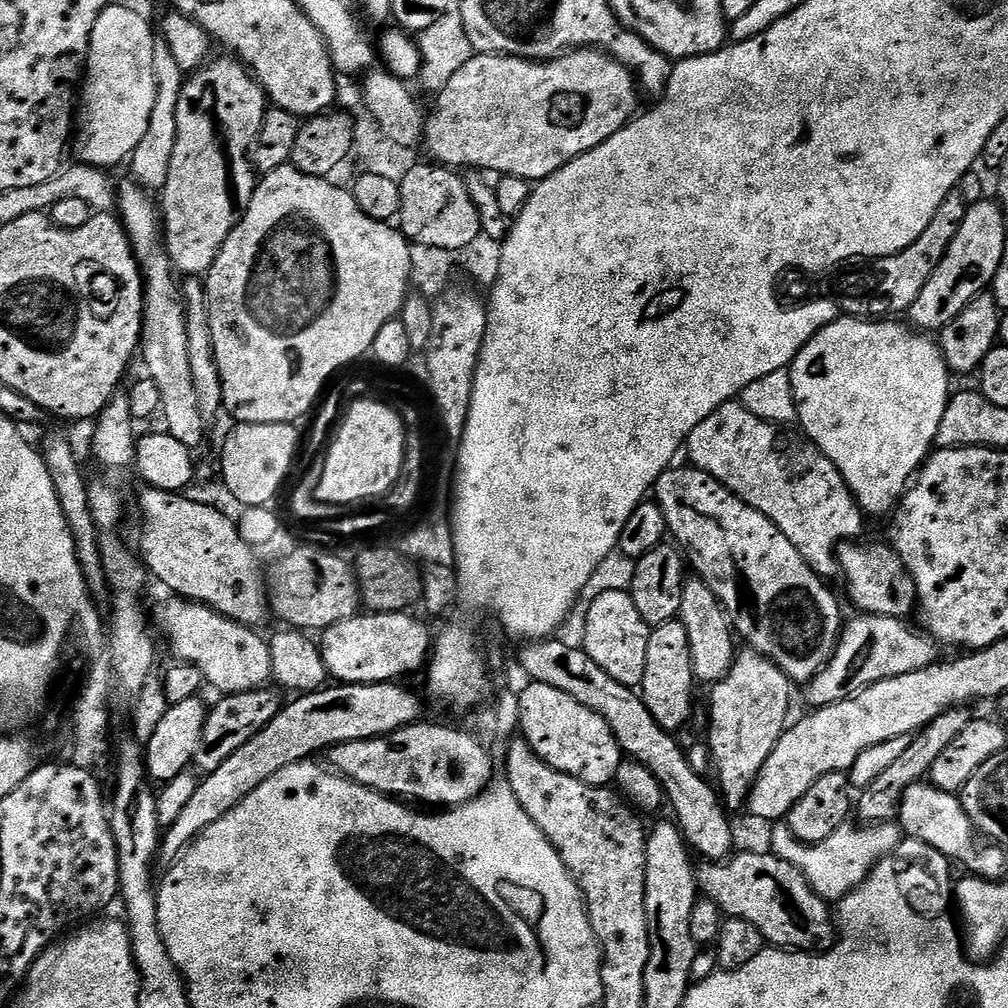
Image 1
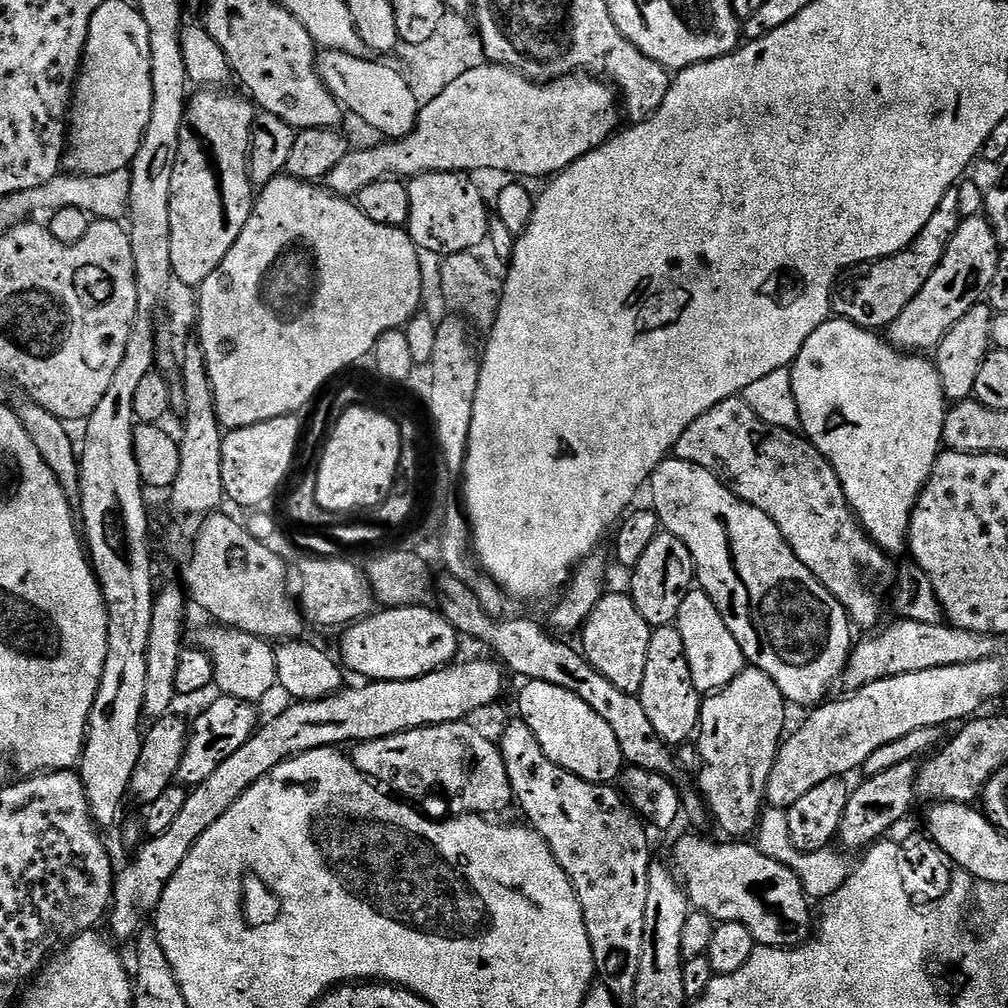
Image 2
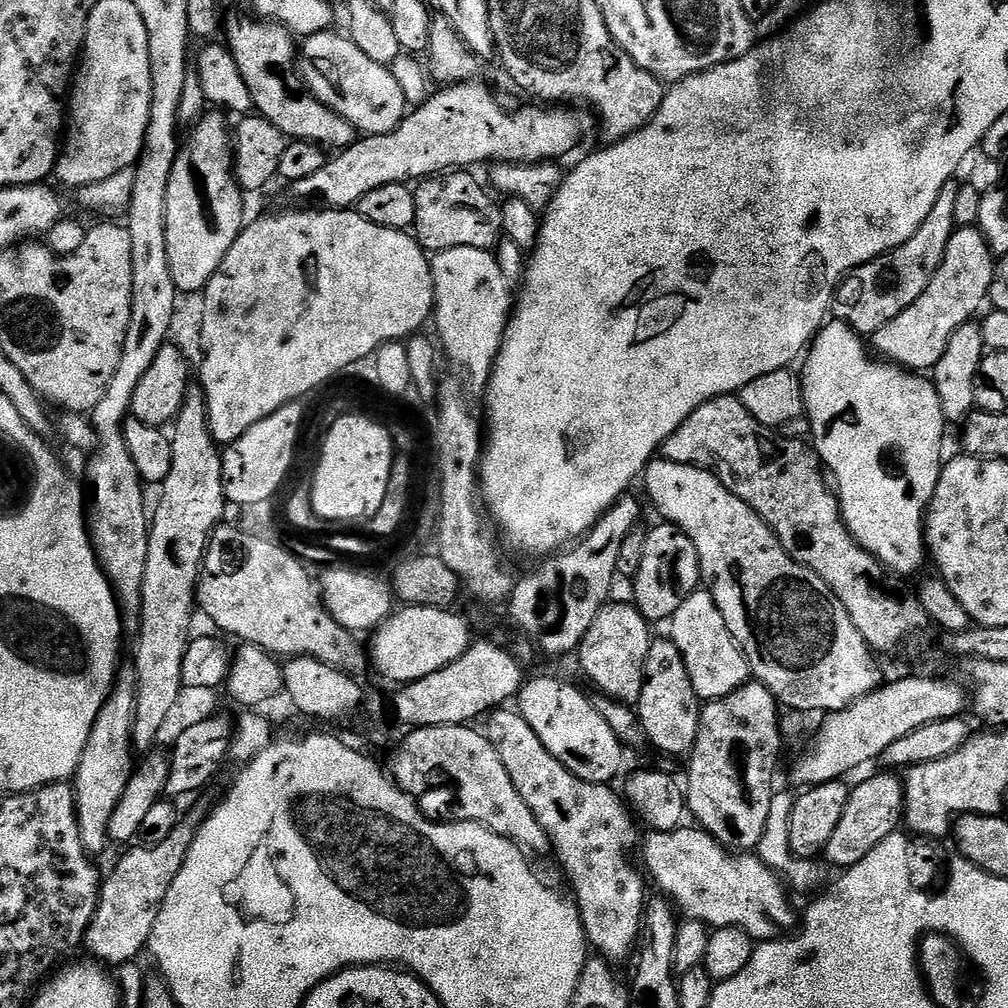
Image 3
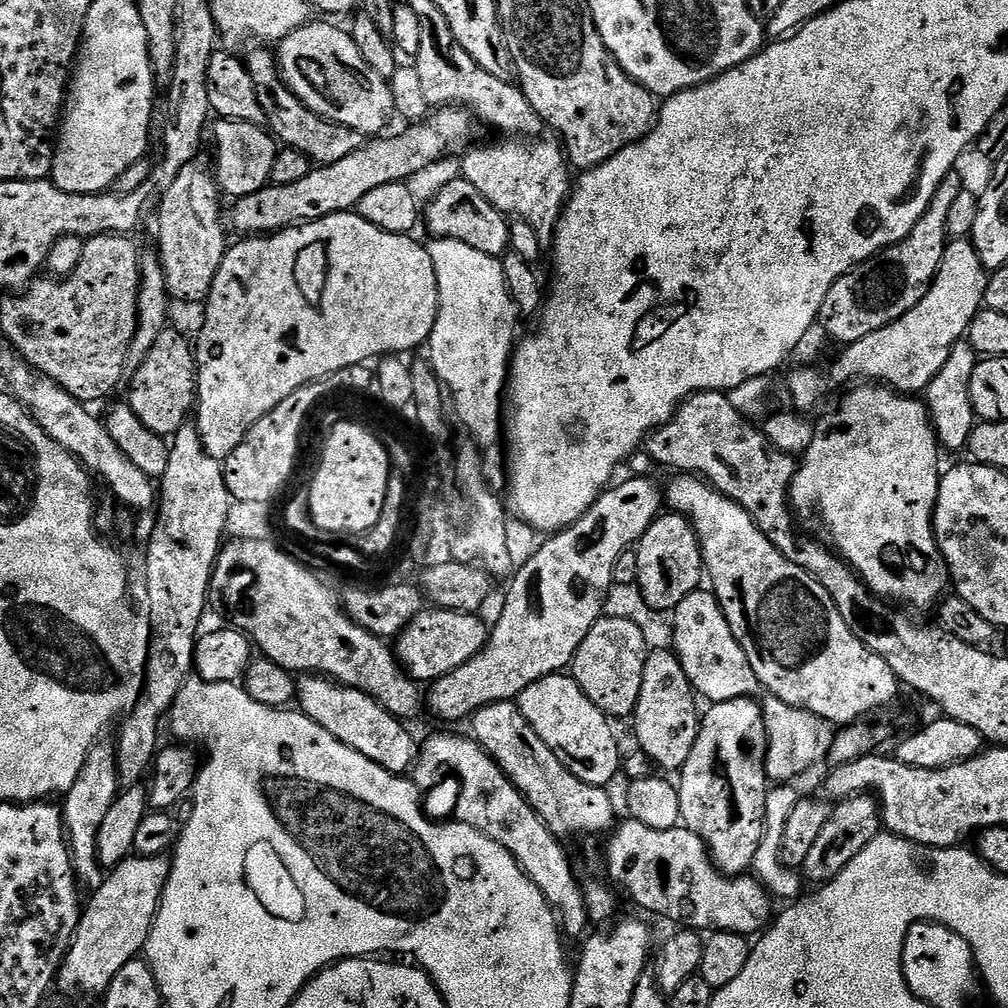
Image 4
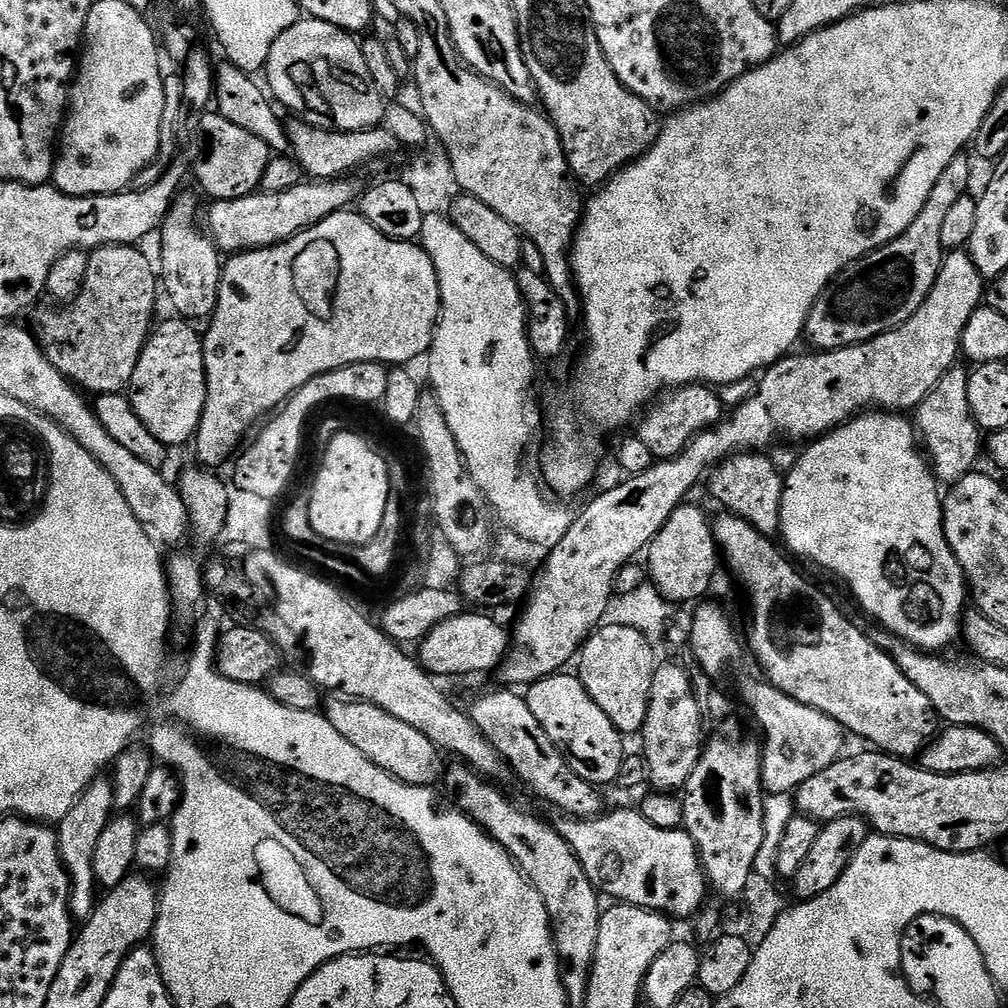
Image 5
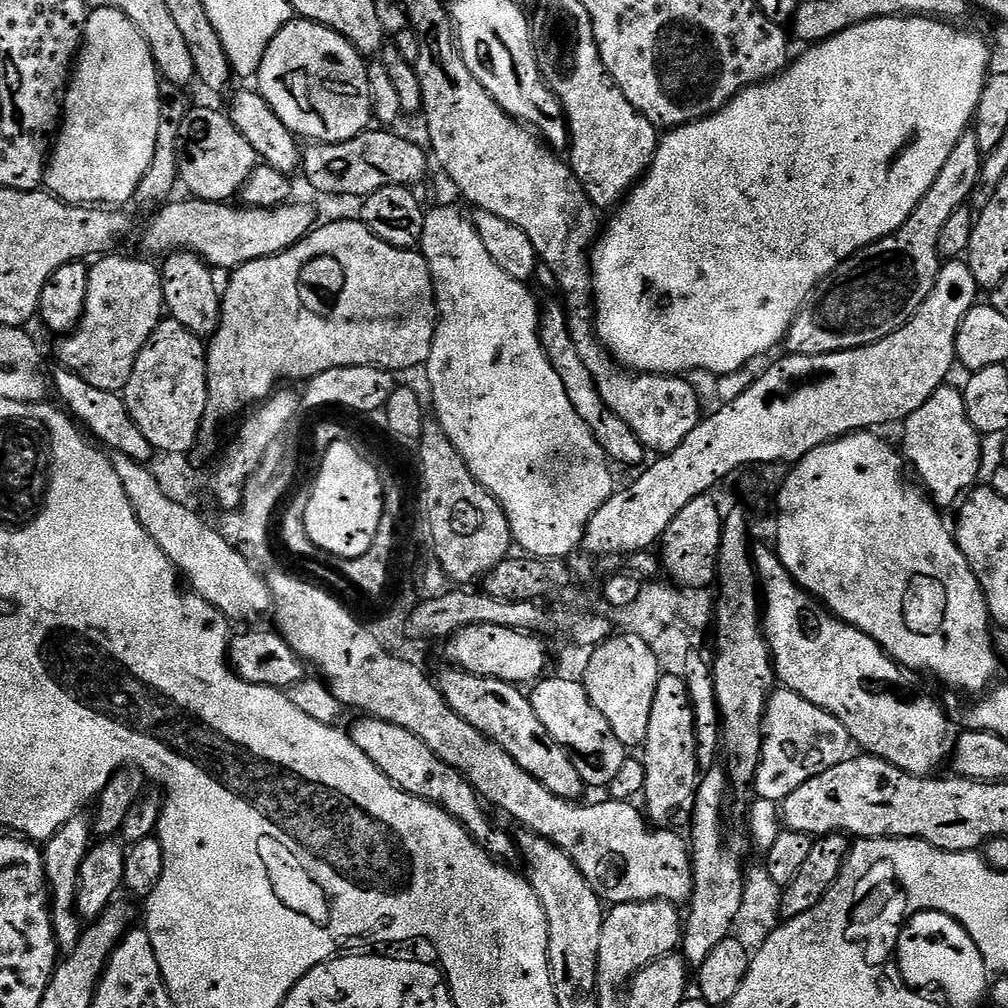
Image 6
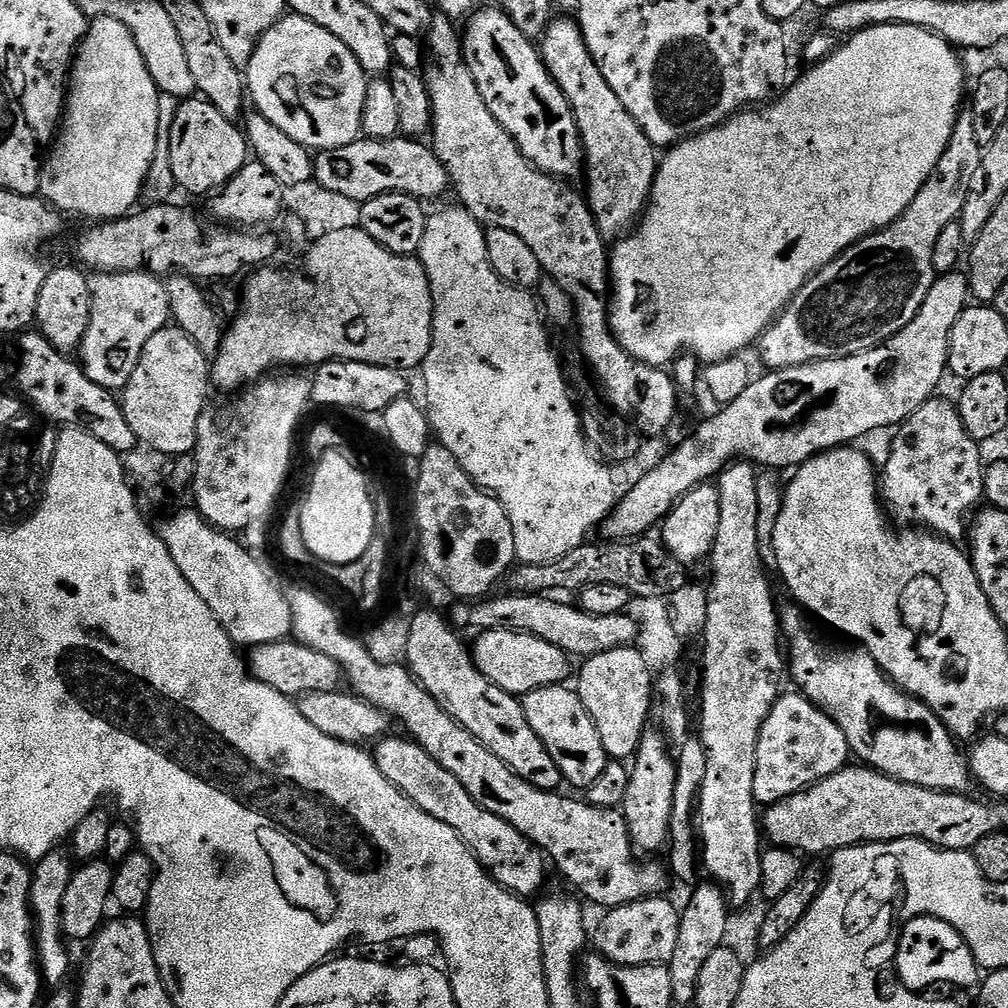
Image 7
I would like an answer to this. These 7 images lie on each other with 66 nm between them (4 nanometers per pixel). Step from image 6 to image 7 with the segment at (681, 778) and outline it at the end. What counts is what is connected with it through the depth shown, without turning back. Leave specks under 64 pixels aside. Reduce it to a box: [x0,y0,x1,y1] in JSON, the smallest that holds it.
[622,731,678,853]

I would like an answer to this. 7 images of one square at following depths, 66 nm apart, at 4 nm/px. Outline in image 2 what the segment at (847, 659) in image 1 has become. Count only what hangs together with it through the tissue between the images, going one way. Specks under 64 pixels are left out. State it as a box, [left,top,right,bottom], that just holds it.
[842,619,1001,690]

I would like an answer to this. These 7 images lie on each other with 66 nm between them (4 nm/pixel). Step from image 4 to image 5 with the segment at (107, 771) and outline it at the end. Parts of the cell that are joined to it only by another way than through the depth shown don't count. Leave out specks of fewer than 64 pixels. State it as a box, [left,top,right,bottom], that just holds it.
[56,778,114,921]

